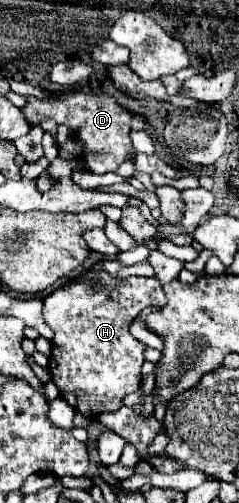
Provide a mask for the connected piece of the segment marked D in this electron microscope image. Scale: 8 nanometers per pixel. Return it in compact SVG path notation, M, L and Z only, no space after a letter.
M68 92L52 96L50 100L38 100L28 98L28 106L22 110L28 118L28 122L38 124L42 118L52 118L58 124L66 124L72 128L78 136L78 140L84 142L84 152L80 156L82 166L94 174L106 174L114 172L130 154L132 142L130 142L130 120L132 114L116 104L116 100L108 94L84 94L84 92Z

